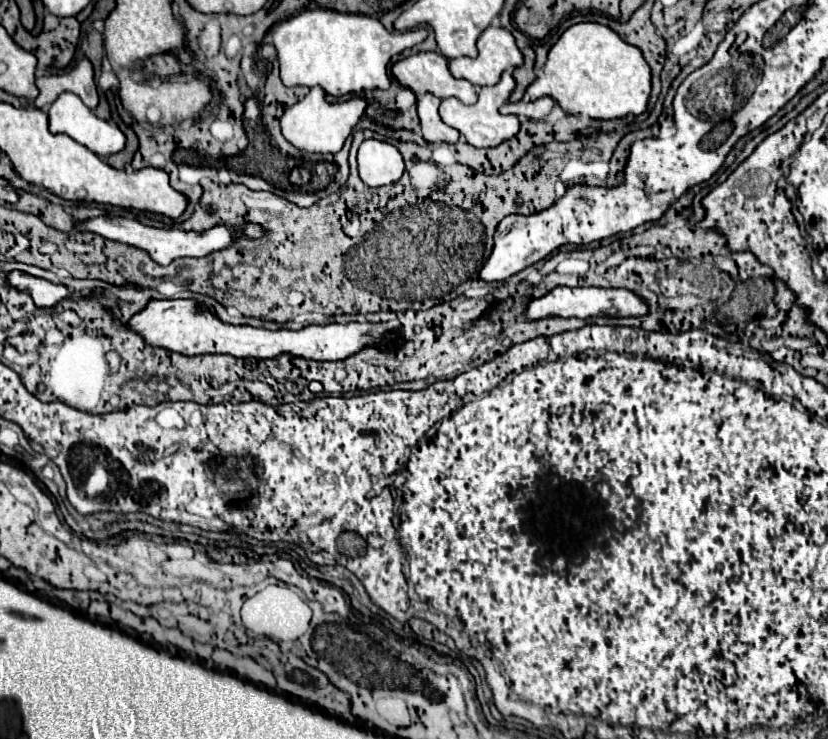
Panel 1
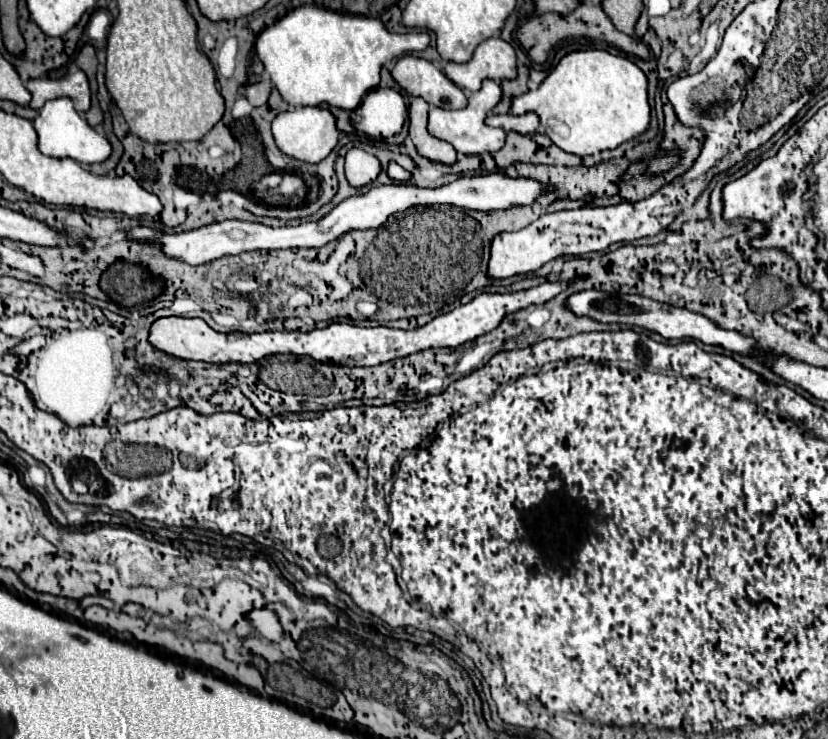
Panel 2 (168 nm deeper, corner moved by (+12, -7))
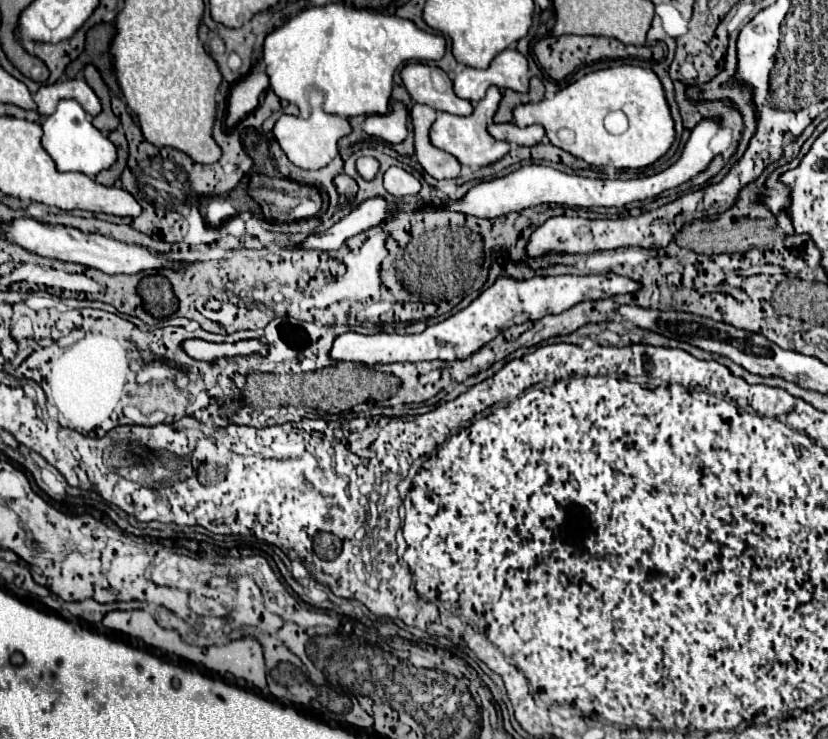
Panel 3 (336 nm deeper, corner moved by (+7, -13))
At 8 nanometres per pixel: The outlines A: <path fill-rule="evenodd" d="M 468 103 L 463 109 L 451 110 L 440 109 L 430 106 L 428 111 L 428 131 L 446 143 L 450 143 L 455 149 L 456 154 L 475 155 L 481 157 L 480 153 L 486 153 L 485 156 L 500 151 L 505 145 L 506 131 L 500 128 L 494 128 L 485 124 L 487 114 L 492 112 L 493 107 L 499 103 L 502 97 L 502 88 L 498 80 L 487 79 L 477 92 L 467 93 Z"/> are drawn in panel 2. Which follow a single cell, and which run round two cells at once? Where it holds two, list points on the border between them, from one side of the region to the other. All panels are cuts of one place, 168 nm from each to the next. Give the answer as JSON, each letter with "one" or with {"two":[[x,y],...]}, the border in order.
{"A":"one"}

